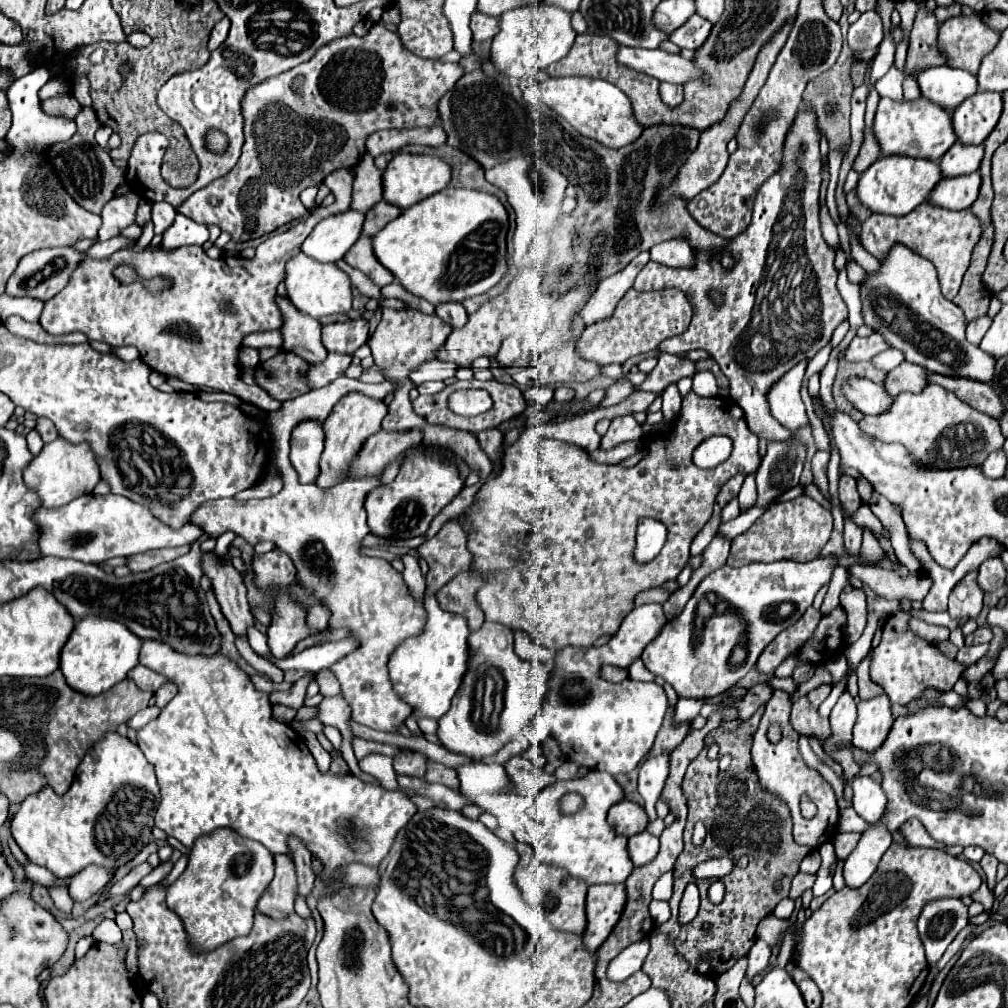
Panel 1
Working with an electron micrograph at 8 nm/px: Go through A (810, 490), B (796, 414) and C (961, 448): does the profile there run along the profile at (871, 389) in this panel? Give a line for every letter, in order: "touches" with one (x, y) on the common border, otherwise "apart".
A: apart
B: apart
C: touches (883, 412)

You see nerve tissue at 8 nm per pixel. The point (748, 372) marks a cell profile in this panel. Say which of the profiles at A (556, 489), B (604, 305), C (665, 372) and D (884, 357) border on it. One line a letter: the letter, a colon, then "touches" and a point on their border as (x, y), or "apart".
A: touches (744, 417)
B: touches (638, 273)
C: touches (672, 354)
D: apart

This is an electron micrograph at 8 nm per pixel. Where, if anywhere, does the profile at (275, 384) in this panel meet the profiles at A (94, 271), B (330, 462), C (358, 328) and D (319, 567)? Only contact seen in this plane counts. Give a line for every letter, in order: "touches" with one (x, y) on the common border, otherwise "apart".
A: touches (268, 393)
B: apart
C: apart
D: touches (295, 396)

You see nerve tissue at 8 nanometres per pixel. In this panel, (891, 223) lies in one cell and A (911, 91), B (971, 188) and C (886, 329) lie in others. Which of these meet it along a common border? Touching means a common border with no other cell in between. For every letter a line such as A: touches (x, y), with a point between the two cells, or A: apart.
A: apart
B: touches (946, 208)
C: touches (924, 258)

